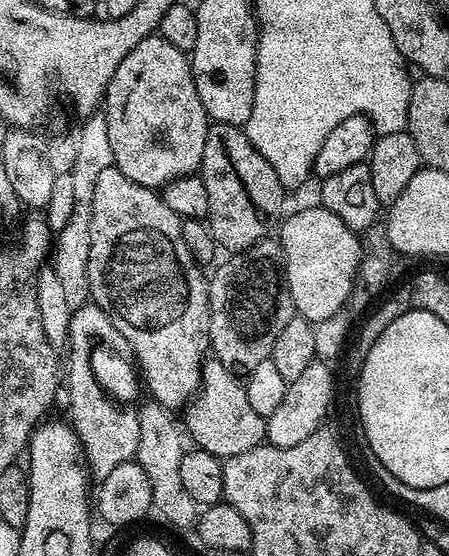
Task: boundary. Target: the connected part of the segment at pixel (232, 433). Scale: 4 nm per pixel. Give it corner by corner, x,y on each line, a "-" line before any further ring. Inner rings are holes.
209,359
203,364
199,392
186,406
183,425
186,434
198,448
205,449
220,459
226,459
267,440
267,418
257,415
249,404
246,386
235,379
236,374
220,361

